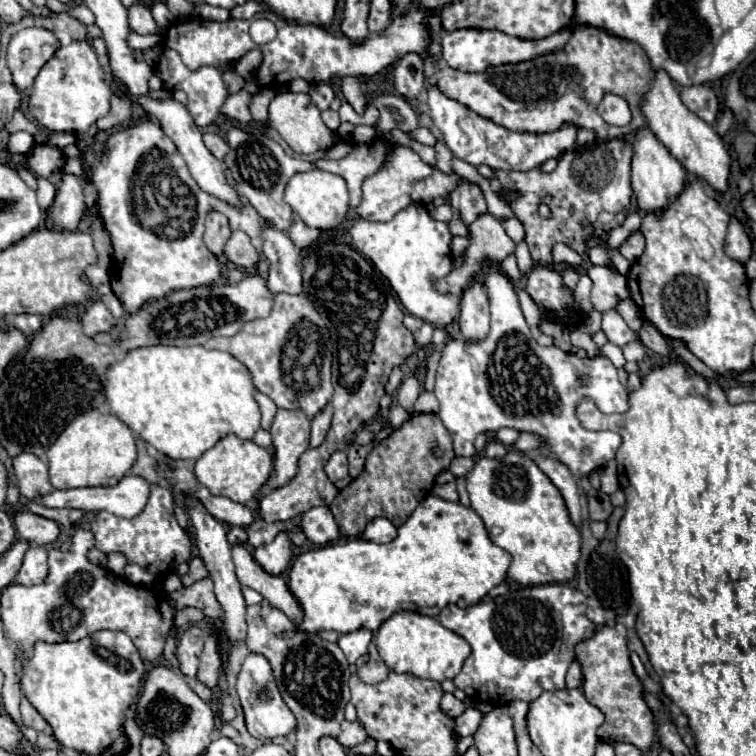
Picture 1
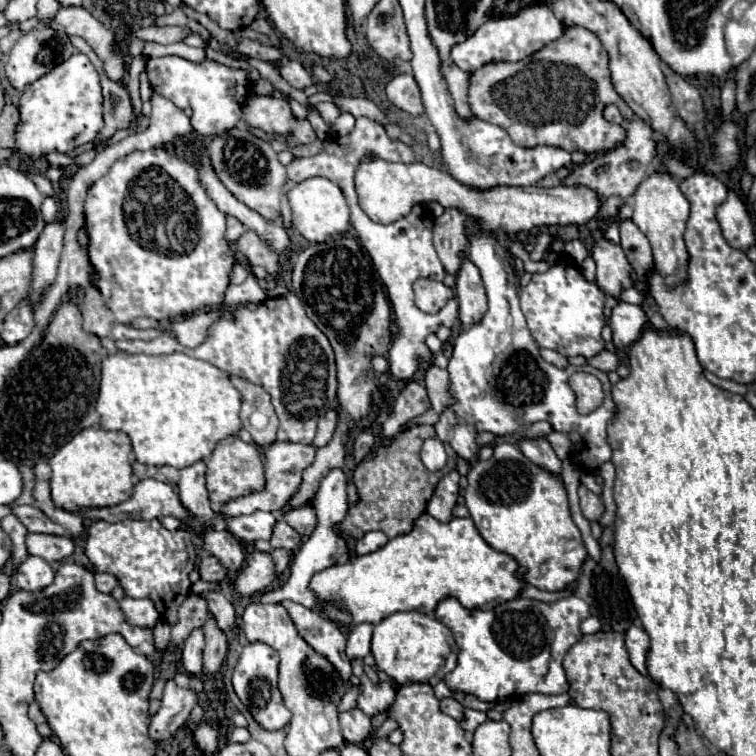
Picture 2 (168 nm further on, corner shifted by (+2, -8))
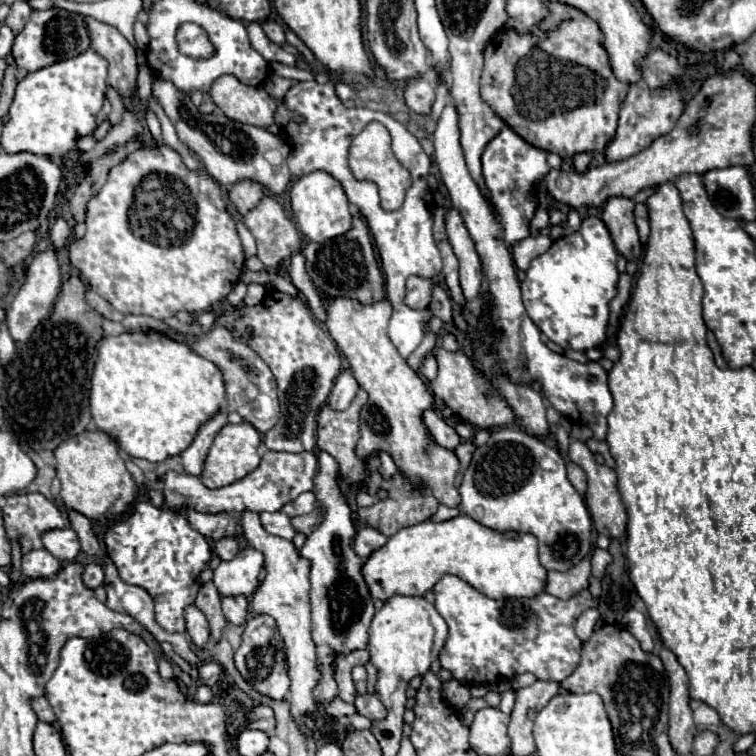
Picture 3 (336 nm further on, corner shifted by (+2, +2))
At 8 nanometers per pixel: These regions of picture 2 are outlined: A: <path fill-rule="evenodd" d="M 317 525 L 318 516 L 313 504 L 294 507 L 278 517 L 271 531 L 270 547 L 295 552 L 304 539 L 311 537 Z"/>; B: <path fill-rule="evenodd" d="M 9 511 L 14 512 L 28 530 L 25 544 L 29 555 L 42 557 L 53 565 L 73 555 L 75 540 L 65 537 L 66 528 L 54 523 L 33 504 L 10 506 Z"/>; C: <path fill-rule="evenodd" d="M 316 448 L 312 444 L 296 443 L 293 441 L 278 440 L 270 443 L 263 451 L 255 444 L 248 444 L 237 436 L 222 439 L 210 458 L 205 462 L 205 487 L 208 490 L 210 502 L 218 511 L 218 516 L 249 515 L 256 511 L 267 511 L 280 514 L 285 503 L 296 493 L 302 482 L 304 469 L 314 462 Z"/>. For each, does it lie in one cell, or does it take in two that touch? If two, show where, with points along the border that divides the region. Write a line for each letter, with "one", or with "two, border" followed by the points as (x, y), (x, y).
A: two, border (280, 516), (292, 527), (304, 538)
B: two, border (28, 532), (46, 532), (64, 536)
C: two, border (262, 451), (265, 479), (262, 489), (234, 498), (219, 507)

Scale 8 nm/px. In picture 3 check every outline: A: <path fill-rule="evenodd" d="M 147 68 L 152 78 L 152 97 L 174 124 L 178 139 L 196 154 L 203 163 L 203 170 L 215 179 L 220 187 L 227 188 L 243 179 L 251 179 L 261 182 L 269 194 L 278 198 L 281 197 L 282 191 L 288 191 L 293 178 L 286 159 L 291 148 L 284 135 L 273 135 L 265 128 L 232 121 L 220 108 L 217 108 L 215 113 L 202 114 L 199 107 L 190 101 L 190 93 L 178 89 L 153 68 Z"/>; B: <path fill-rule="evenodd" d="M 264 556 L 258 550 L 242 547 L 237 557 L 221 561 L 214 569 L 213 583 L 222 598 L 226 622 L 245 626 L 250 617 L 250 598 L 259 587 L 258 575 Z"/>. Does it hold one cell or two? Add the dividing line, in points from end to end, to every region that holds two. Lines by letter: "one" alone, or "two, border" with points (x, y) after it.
A: one
B: two, border (222, 598), (224, 596), (243, 594), (249, 599)

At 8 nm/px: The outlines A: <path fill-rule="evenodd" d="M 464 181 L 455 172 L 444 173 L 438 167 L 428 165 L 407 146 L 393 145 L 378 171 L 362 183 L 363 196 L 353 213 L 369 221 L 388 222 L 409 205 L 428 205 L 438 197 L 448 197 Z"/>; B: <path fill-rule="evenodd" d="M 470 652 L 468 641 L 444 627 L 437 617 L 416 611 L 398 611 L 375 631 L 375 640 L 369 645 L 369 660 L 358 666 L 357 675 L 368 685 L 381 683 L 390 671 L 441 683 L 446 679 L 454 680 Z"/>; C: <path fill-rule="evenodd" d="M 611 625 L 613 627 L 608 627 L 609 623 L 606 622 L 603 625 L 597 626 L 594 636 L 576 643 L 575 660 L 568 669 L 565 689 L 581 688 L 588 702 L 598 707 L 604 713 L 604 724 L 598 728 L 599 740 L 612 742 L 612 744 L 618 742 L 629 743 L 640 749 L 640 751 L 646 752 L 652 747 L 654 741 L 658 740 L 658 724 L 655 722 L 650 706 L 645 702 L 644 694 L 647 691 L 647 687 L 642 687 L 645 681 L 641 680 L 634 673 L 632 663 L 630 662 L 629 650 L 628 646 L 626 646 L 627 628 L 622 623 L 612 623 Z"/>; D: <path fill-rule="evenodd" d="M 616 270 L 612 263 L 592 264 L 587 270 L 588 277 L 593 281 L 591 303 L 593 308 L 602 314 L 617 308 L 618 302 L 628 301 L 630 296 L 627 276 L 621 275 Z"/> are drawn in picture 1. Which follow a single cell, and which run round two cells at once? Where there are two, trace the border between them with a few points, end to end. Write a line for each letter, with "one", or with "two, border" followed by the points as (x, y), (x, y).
A: one
B: two, border (374, 641), (381, 659), (391, 670)
C: two, border (575, 659), (581, 670), (581, 687)
D: one

